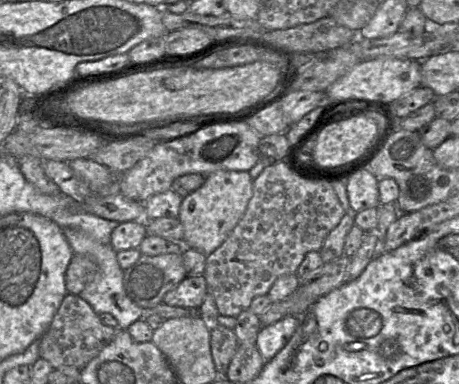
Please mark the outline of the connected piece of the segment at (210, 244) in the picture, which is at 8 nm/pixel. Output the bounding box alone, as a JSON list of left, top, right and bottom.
[179,171,253,258]

